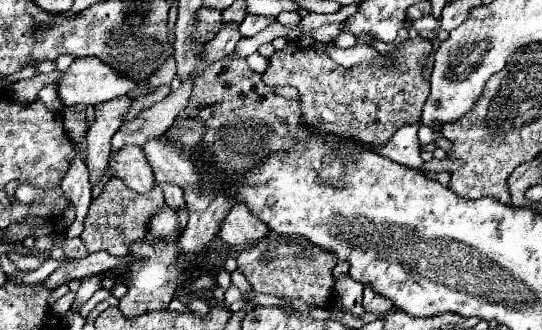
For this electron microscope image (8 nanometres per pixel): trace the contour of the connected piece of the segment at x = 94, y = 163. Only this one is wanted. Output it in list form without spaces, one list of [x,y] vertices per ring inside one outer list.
[[[114,98],[100,106],[96,106],[94,124],[90,126],[86,140],[88,140],[88,170],[90,170],[90,182],[94,184],[94,178],[102,174],[106,168],[106,162],[110,158],[110,140],[114,132],[124,124],[124,116],[132,106],[132,98]]]

